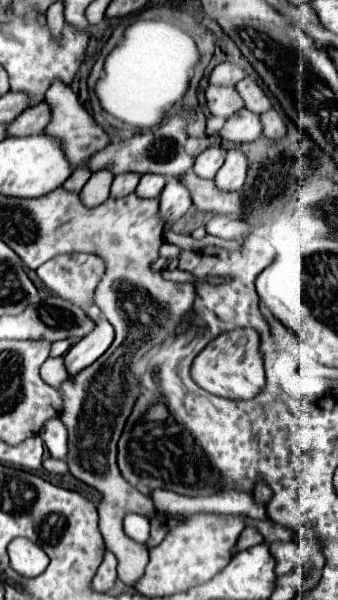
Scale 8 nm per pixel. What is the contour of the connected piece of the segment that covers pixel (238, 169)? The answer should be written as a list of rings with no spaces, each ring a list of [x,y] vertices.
[[[232,147],[232,149],[228,149],[226,163],[220,167],[214,181],[216,181],[218,189],[222,189],[222,191],[240,191],[246,183],[246,173],[248,173],[246,153],[240,151],[238,147]]]

